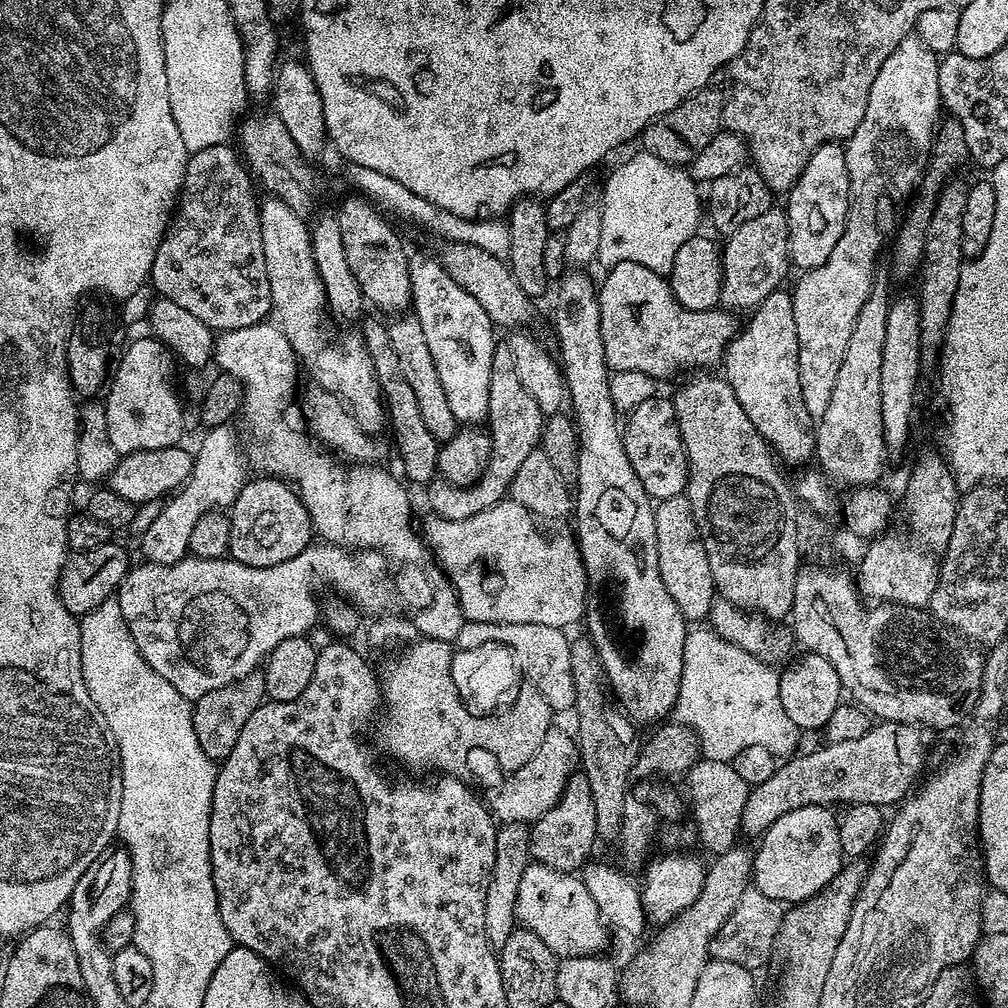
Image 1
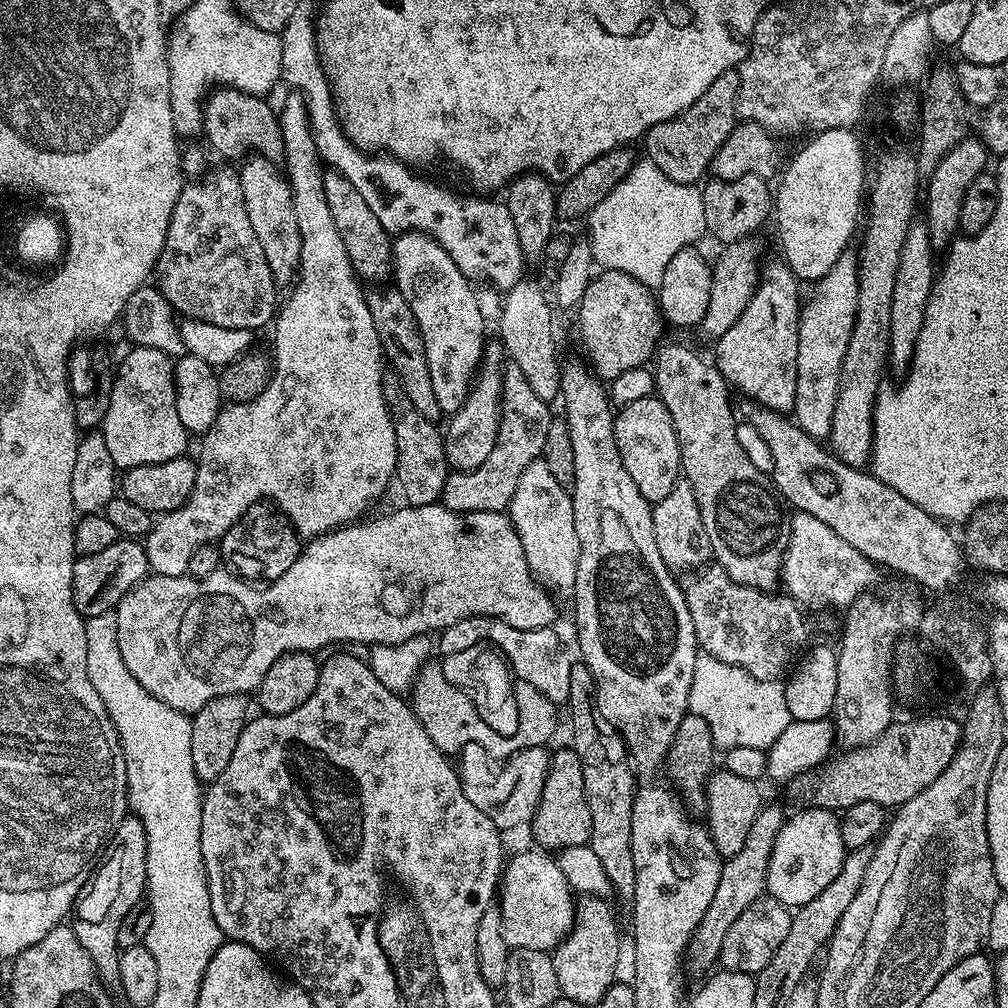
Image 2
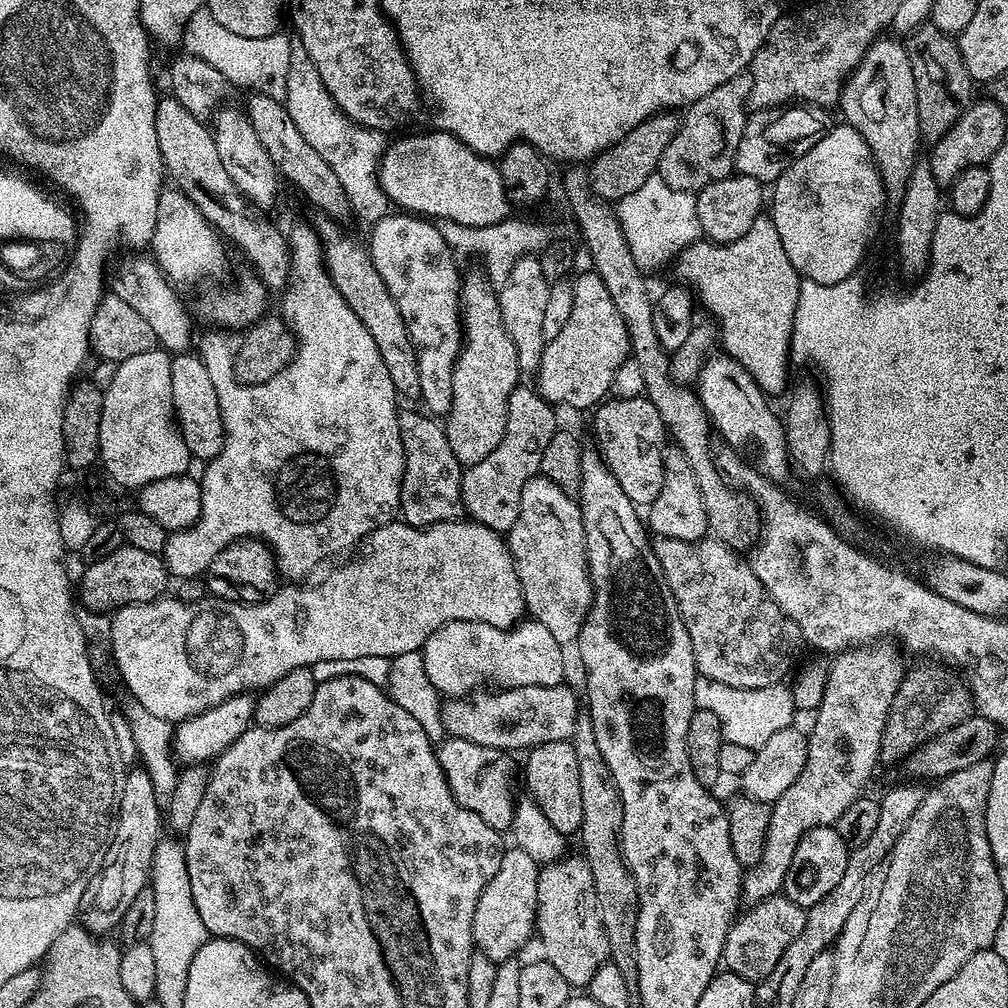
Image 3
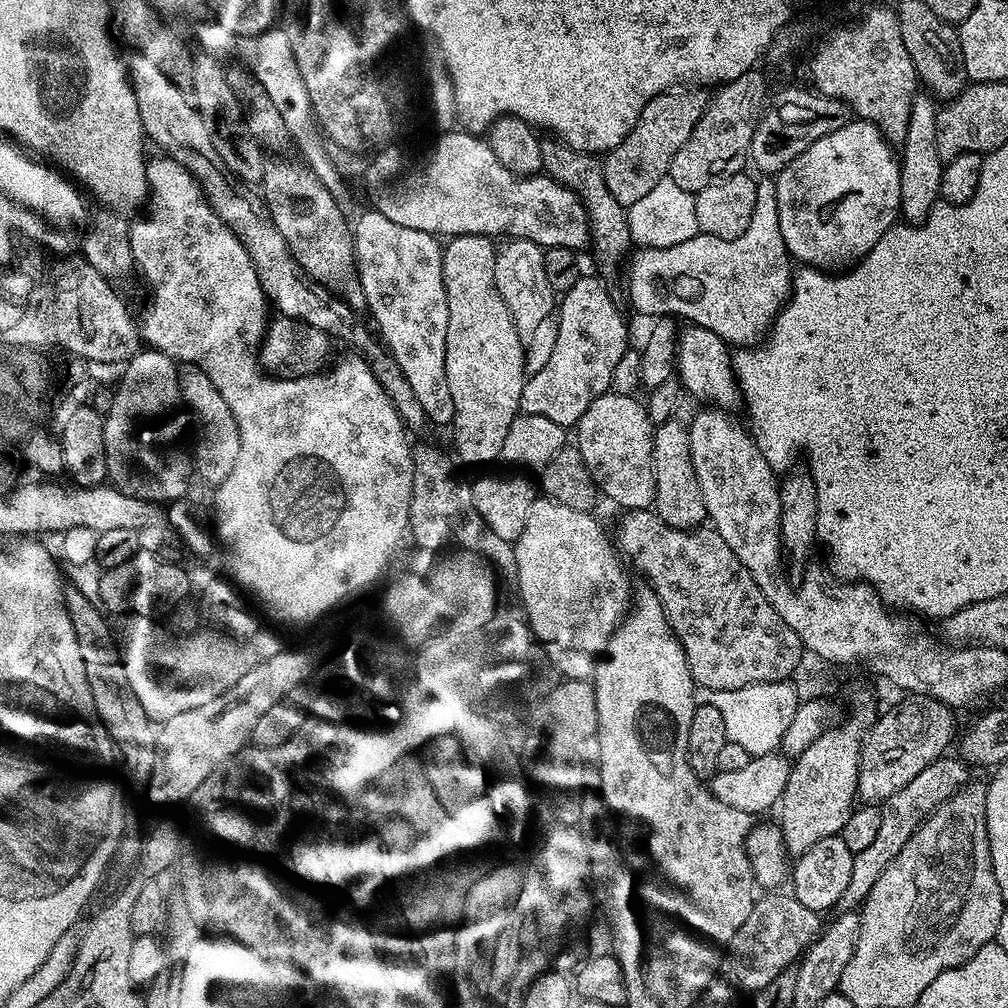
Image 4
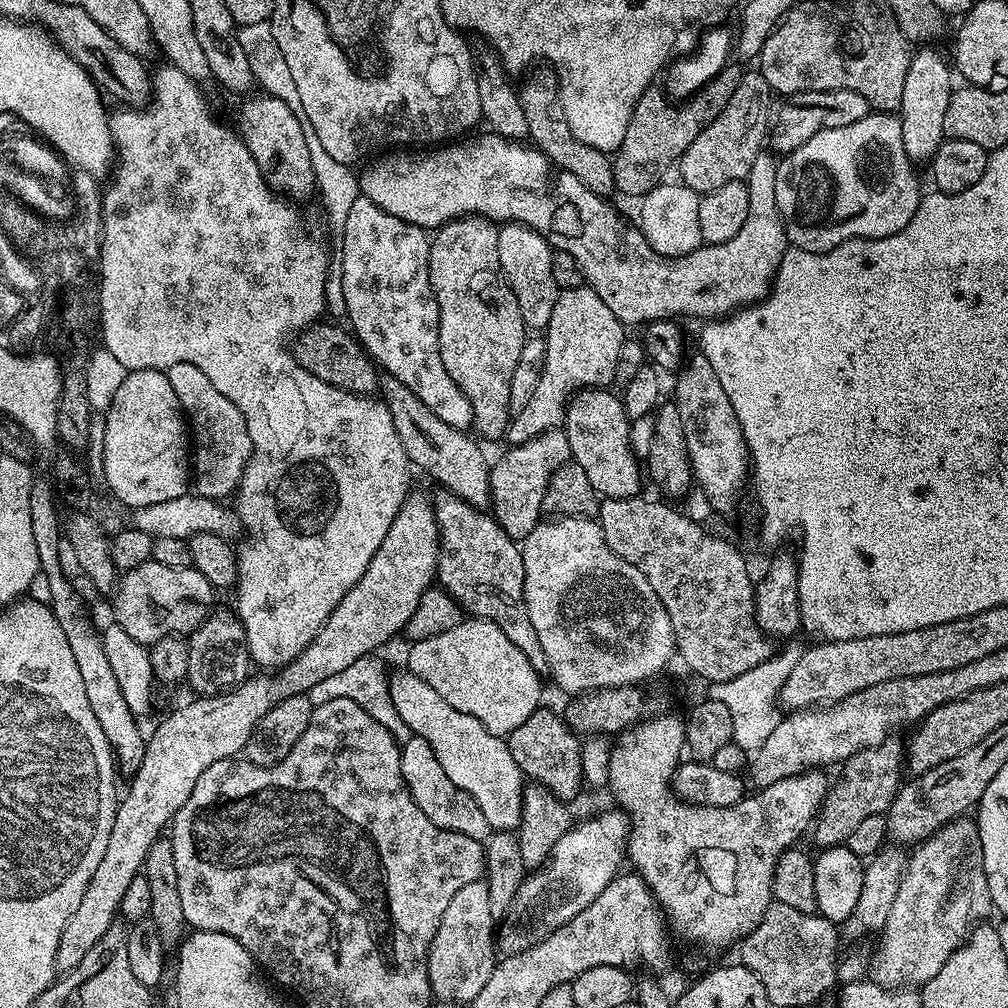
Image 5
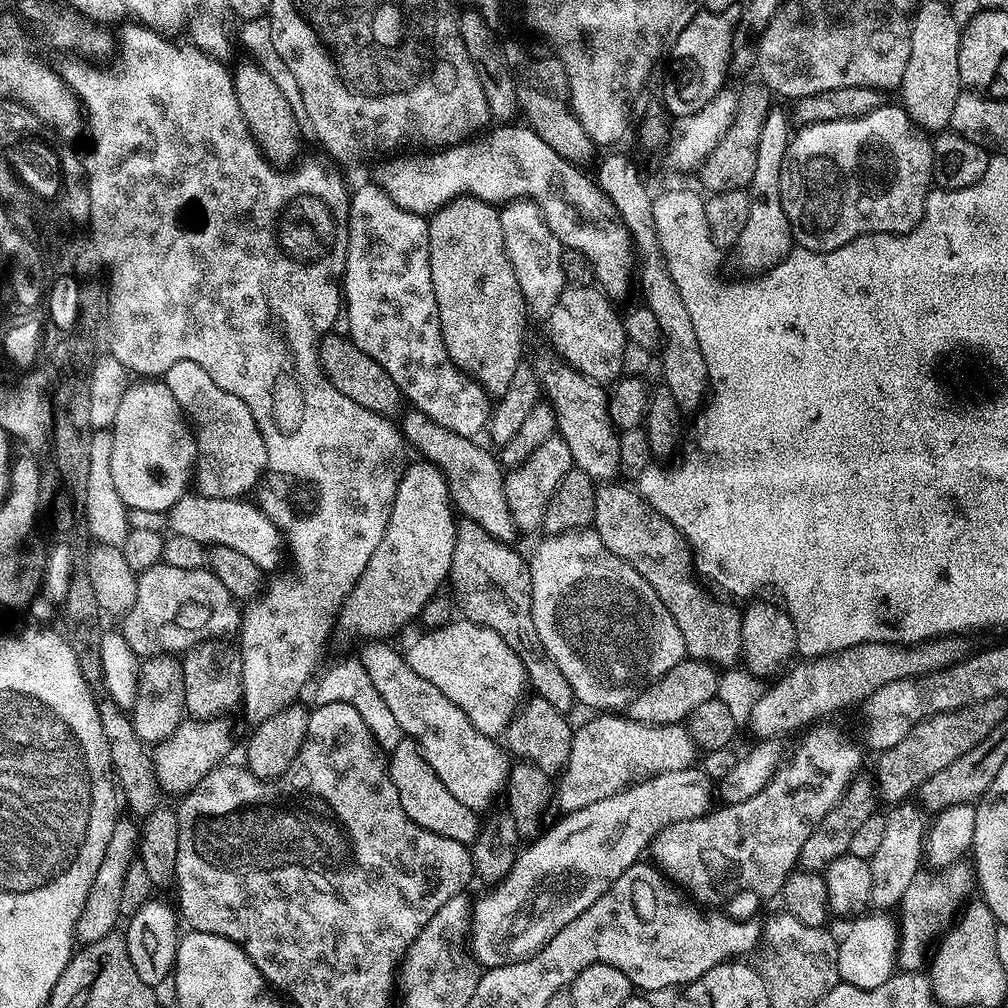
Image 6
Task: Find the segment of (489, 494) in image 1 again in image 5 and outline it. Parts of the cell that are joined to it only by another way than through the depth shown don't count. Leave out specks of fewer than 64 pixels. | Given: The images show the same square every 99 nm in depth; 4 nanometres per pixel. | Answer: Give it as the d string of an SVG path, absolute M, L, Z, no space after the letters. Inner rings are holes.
M551 428L548 432L530 438L530 442L511 445L509 452L500 461L491 465L490 478L490 512L496 521L506 530L512 540L523 542L541 523L544 512L544 495L546 486L558 470L558 466L572 460L572 451L568 441L567 431Z

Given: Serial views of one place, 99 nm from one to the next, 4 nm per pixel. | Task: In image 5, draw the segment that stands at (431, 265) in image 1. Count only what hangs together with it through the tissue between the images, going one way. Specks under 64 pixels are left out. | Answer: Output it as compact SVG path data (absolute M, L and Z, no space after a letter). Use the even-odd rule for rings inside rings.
M360 194L347 215L345 237L342 248L338 252L340 258L340 292L344 295L344 308L348 311L347 323L364 351L376 361L387 375L398 378L446 426L454 426L458 430L468 432L473 427L470 398L458 390L458 382L450 378L446 366L442 366L442 354L438 334L440 333L440 307L430 282L430 236L425 229L414 226L410 222L402 222L402 218L394 218L394 214L386 214L370 198Z

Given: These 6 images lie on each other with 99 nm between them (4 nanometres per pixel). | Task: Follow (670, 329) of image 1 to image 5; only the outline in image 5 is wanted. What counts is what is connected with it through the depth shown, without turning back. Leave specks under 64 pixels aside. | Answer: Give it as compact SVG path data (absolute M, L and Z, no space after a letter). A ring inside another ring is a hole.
M585 286L561 291L554 302L554 314L550 314L546 329L542 378L538 379L530 402L509 419L507 443L530 442L530 438L538 434L560 428L565 423L569 403L577 392L607 389L616 379L618 350L622 350L626 339L624 332L625 325L614 318L610 306L606 306L606 302L602 302L592 288Z

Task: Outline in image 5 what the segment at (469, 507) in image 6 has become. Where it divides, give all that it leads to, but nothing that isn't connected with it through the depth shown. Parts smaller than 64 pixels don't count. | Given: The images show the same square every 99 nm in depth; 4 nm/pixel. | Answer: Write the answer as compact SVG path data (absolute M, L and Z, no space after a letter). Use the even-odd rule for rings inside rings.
M381 375L378 396L390 410L390 418L394 418L394 430L398 430L402 450L406 450L409 461L415 467L417 464L426 475L433 476L441 489L455 493L475 508L487 509L490 504L490 460L471 440L471 435L454 426L446 426L446 422L442 422L442 418L438 418L438 414L434 414L434 410L430 410L430 406L410 390L410 386L398 382L398 378Z

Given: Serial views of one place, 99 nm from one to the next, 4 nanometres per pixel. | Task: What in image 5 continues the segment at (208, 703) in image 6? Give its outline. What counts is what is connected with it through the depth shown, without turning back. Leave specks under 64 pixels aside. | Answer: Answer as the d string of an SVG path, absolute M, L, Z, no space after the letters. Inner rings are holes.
M232 610L216 611L209 611L206 619L187 637L190 662L186 684L200 696L215 696L218 692L234 690L248 679L254 668L248 652L246 630L239 615Z

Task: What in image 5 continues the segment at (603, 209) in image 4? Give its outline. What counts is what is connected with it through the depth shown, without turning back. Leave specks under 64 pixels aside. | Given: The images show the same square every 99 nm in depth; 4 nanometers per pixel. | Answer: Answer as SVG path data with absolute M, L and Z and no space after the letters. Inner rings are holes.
M536 66L527 73L524 85L519 85L522 110L526 110L526 126L528 140L540 149L545 158L557 168L574 174L582 186L594 190L594 194L608 198L617 191L614 180L613 161L609 153L594 150L594 146L586 146L586 142L578 142L570 130L570 122L566 122L564 107L560 101L560 81L551 67Z

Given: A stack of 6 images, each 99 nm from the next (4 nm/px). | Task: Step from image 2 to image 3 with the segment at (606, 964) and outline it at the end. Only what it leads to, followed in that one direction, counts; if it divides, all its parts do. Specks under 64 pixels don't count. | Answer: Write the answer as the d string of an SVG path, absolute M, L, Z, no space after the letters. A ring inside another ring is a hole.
M565 855L551 864L539 869L537 878L537 910L535 931L544 939L543 959L548 960L566 978L573 989L583 989L594 978L594 970L598 966L609 963L610 942L606 940L606 930L602 928L602 918L598 914L598 898L594 890L594 874L590 874L590 866L583 855Z

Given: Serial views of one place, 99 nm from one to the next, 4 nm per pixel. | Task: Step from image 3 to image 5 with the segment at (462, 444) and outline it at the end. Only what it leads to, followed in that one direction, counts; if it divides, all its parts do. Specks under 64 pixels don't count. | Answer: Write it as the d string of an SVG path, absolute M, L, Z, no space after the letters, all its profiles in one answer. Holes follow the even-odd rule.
M464 216L451 220L435 229L430 240L430 282L440 307L440 353L442 366L458 382L458 390L470 398L470 410L475 431L480 431L488 440L505 439L508 421L512 412L510 404L511 380L514 366L522 354L526 339L526 325L522 310L518 310L518 298L514 298L512 288L504 279L498 258L498 234L500 228L493 221L482 216Z

